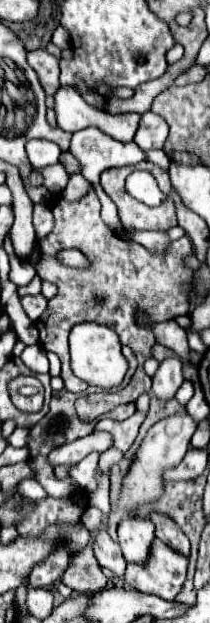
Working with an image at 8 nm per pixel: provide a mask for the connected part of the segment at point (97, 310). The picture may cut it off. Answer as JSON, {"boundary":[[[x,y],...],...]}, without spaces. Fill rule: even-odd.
{"boundary":[[[90,186],[88,194],[80,200],[66,202],[60,196],[54,196],[50,210],[54,214],[54,230],[46,236],[34,242],[34,248],[28,256],[28,262],[36,268],[38,276],[42,280],[54,282],[58,286],[58,294],[48,300],[48,310],[44,314],[42,330],[46,336],[42,336],[40,346],[44,350],[54,352],[62,362],[62,380],[64,388],[74,392],[74,374],[70,370],[70,356],[68,356],[68,332],[78,322],[98,322],[106,324],[120,336],[120,344],[126,344],[132,348],[134,356],[138,358],[138,370],[132,376],[130,384],[126,388],[120,388],[118,392],[94,392],[88,396],[80,396],[76,400],[76,412],[84,422],[98,420],[112,408],[128,402],[136,402],[140,394],[150,392],[150,376],[142,370],[142,362],[150,358],[150,348],[156,344],[154,336],[150,336],[148,328],[138,328],[134,314],[138,310],[148,312],[150,320],[168,320],[176,318],[178,314],[188,314],[190,310],[190,298],[188,298],[188,286],[194,270],[186,266],[186,256],[194,254],[192,242],[188,236],[182,236],[180,240],[172,242],[164,256],[150,254],[144,246],[136,242],[124,242],[118,238],[101,218],[101,204],[96,196],[94,186]],[[66,248],[78,248],[86,260],[88,268],[70,268],[62,264],[56,256],[60,250]]]}

